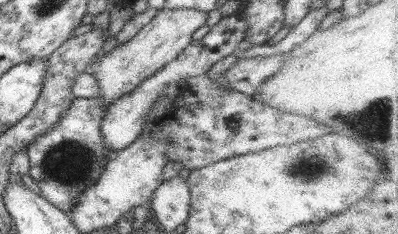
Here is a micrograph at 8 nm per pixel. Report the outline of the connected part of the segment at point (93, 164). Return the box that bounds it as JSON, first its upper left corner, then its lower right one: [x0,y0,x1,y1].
[24,98,113,213]

